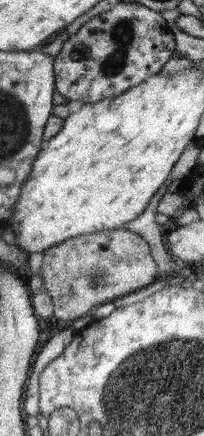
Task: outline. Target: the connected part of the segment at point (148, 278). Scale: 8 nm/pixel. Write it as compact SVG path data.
M126 228L76 236L54 245L43 254L39 271L43 287L52 297L53 316L66 322L91 314L95 306L152 284L158 275L156 262L150 256L150 246L146 240Z

